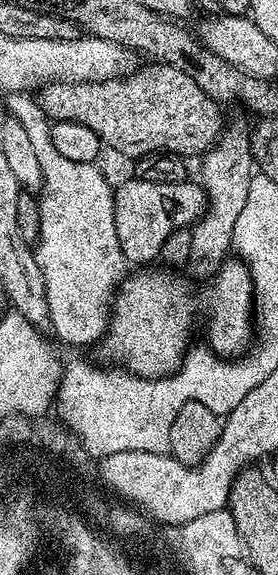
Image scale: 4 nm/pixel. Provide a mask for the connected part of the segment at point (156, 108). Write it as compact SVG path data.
M163 63L144 64L148 65L141 69L133 68L127 75L114 77L110 81L53 81L39 90L38 102L49 122L82 123L82 127L90 127L90 131L98 135L101 146L108 148L109 145L114 152L129 159L163 149L181 155L207 153L216 145L226 125L225 119L220 118L221 108L217 102L208 97L206 91L190 79L190 75L178 71L178 67Z

